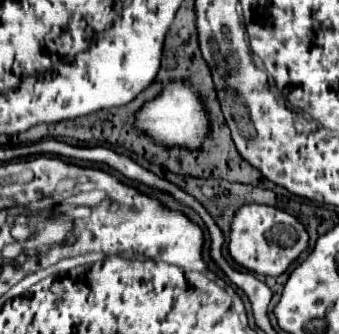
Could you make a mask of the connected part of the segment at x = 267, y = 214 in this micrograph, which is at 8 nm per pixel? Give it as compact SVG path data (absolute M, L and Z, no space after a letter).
M249 203L239 207L231 219L231 239L227 251L233 261L257 275L281 275L305 249L307 249L307 231L305 227L289 213L271 207Z

